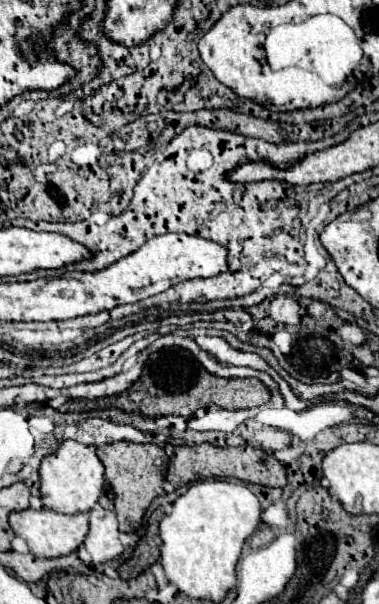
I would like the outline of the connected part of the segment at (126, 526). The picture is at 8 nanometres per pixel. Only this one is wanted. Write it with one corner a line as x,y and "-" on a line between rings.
112,442
108,446
96,448
98,458
106,468
106,480
114,492
114,506
116,516
120,522
122,532
134,532
140,528
142,518
150,502
162,494
162,480
164,480
164,464
168,460
164,448
156,444
134,444
134,442

